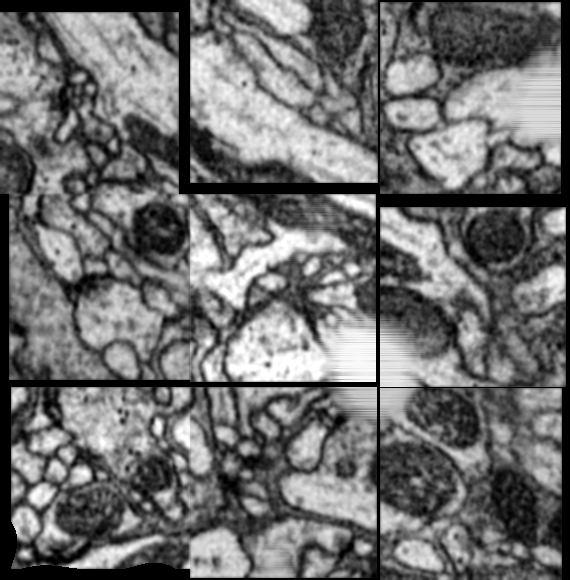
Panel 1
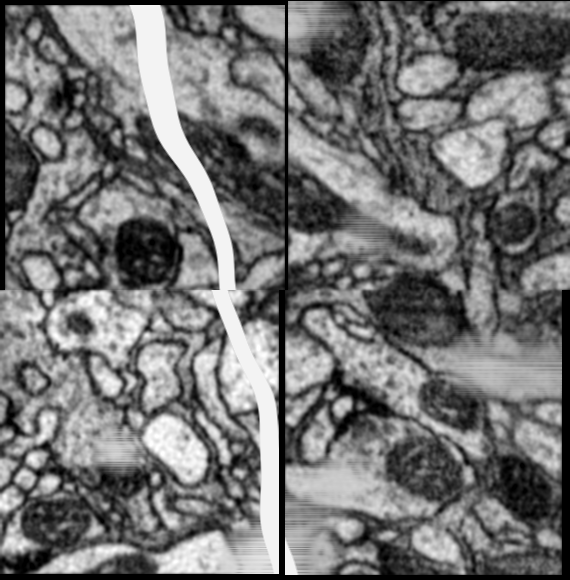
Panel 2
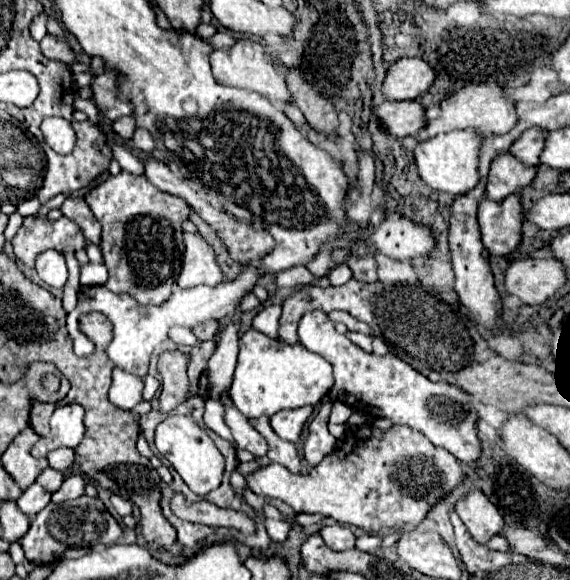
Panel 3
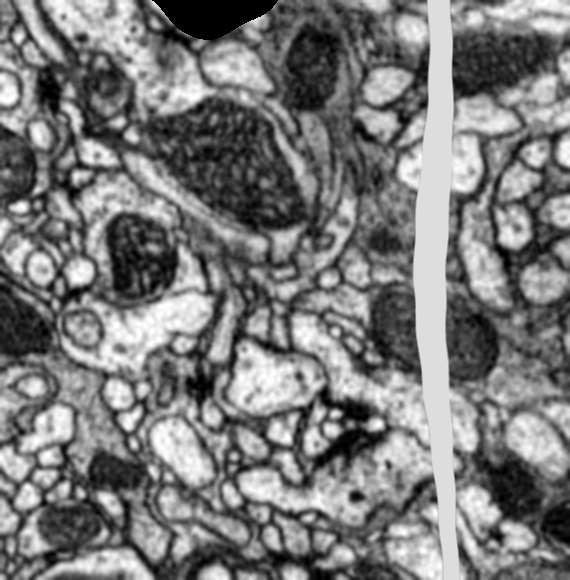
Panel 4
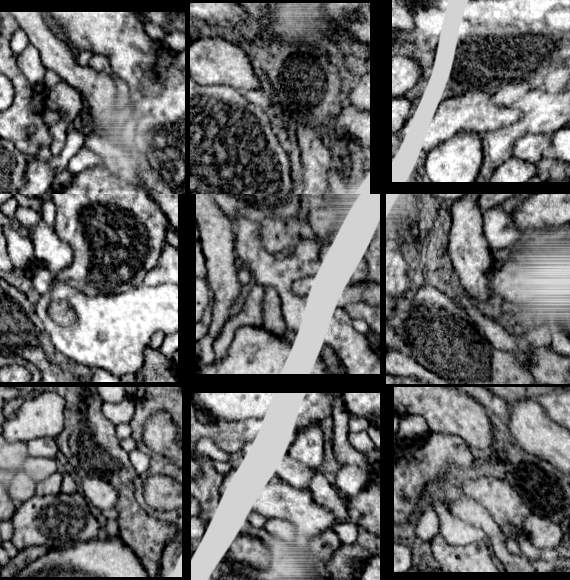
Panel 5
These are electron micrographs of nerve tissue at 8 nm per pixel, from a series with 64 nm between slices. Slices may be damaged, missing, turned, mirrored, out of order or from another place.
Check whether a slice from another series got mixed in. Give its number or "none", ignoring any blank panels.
none

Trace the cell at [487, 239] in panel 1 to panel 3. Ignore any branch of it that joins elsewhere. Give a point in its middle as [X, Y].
[501, 222]

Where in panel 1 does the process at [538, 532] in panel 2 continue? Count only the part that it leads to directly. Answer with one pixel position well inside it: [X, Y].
[553, 558]

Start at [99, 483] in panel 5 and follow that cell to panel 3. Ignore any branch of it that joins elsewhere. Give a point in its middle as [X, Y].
[122, 506]

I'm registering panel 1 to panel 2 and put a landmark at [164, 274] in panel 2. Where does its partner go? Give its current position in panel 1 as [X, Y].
[176, 261]

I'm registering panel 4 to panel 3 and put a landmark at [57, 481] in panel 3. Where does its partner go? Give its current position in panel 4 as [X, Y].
[48, 481]

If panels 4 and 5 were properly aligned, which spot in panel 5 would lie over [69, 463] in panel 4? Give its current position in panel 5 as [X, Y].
[61, 455]

